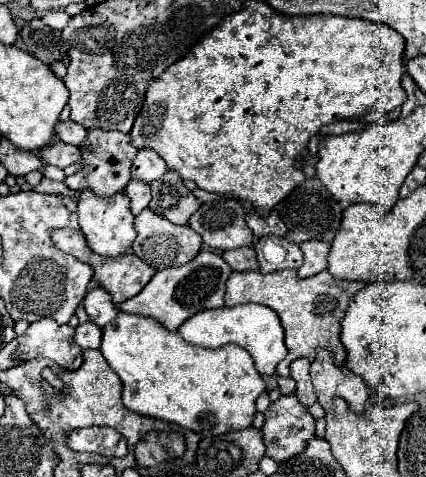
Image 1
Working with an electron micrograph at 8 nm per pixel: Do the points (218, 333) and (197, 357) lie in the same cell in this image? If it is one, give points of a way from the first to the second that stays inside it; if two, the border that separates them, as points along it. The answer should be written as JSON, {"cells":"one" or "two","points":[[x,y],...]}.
{"cells":"two","points":[[178,331],[185,342],[195,346],[202,346],[203,348],[215,349],[230,343],[242,346],[251,354],[255,368],[266,377]]}

